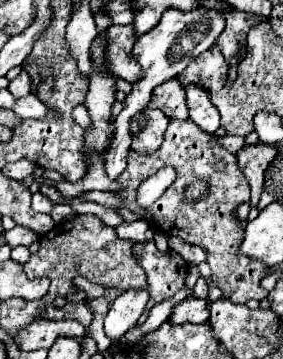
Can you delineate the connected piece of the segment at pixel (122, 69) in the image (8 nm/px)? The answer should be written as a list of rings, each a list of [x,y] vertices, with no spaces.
[[[108,26],[106,30],[108,44],[104,50],[104,64],[110,72],[126,82],[136,82],[140,78],[140,68],[134,58],[130,58],[130,50],[134,46],[134,28],[128,26]]]

